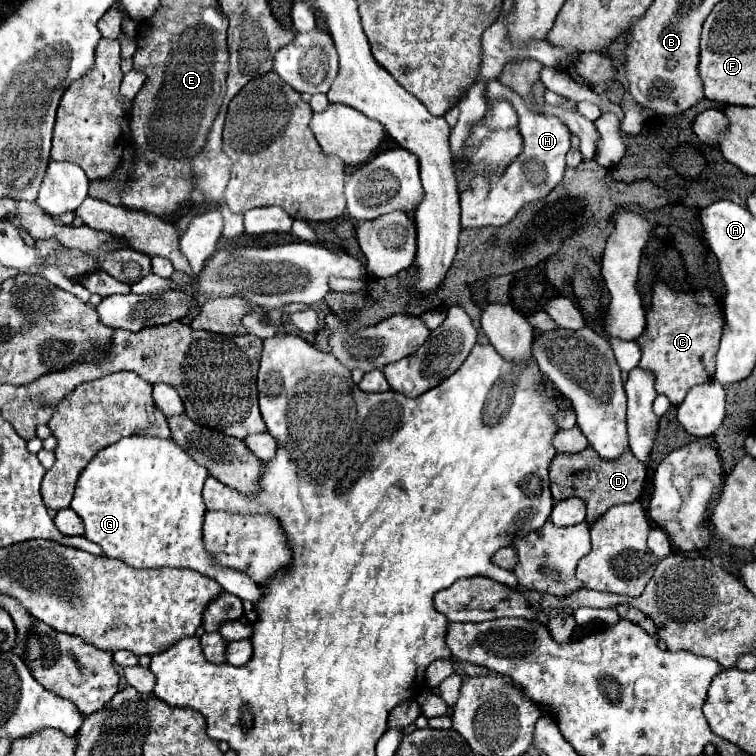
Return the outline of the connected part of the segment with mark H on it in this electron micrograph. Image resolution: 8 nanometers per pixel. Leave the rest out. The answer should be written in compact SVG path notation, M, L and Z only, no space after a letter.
M498 80L488 82L486 96L508 96L512 100L512 106L516 108L520 116L520 132L524 136L524 152L508 166L508 172L492 184L492 188L472 188L472 192L460 194L460 206L462 206L462 228L482 228L482 226L506 226L524 204L536 202L546 198L564 178L566 170L566 154L570 150L571 132L559 118L545 116L532 112L526 102L508 86L504 86Z

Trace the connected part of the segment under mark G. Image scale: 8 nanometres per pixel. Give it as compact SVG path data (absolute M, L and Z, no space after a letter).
M128 436L108 448L102 448L84 468L78 478L70 508L84 520L84 536L96 542L106 556L122 560L132 568L192 568L218 580L218 584L224 586L226 592L258 604L264 598L264 590L256 582L248 580L248 576L244 576L242 572L232 572L226 568L224 572L216 572L216 568L208 564L208 552L204 552L204 542L200 540L206 514L206 506L202 500L202 488L206 478L208 472L170 438L162 440L152 436Z

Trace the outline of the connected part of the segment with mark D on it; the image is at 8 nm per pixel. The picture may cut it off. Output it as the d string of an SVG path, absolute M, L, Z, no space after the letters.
M586 448L578 454L570 454L570 484L576 488L576 496L582 498L588 506L588 522L594 522L612 506L634 502L644 488L644 480L646 464L632 462L632 452L626 452L624 456L620 456L620 460L604 460L596 456L592 448Z

